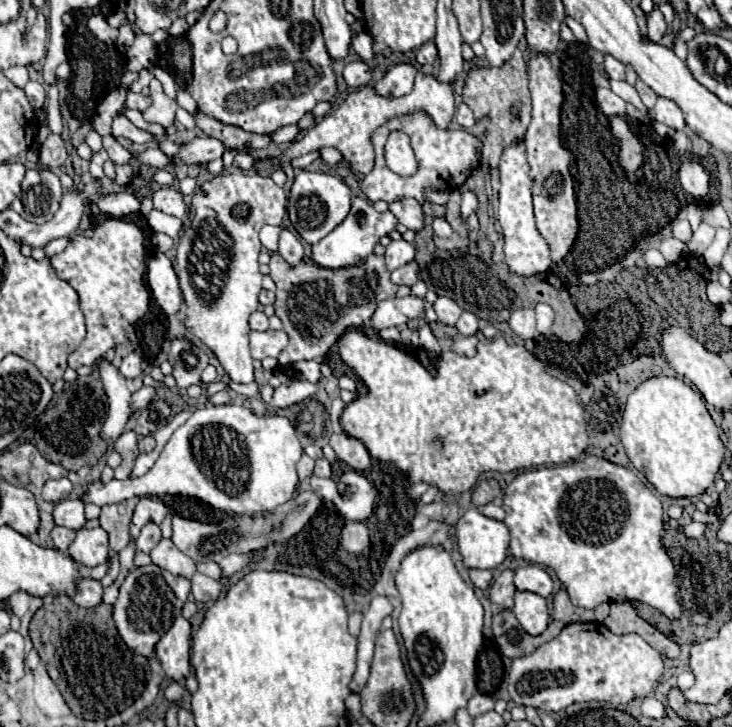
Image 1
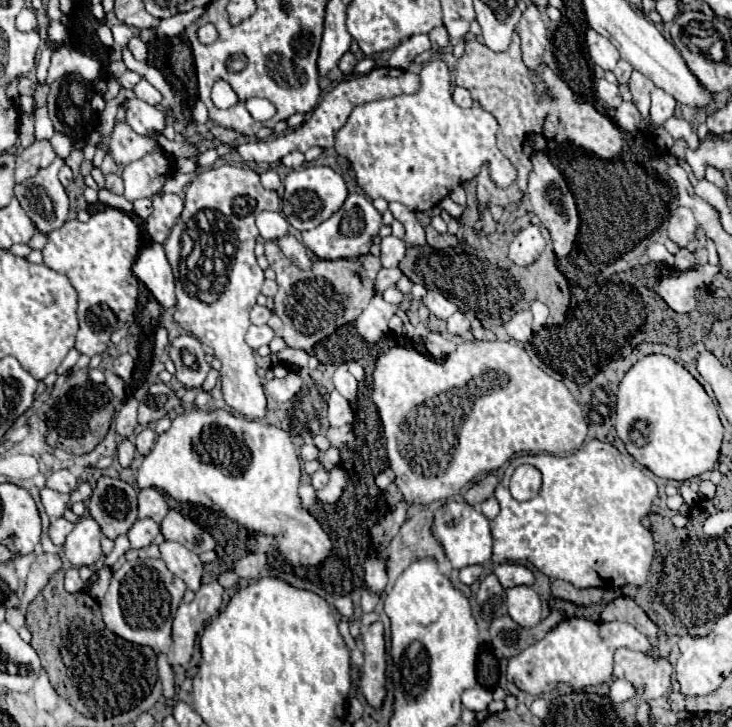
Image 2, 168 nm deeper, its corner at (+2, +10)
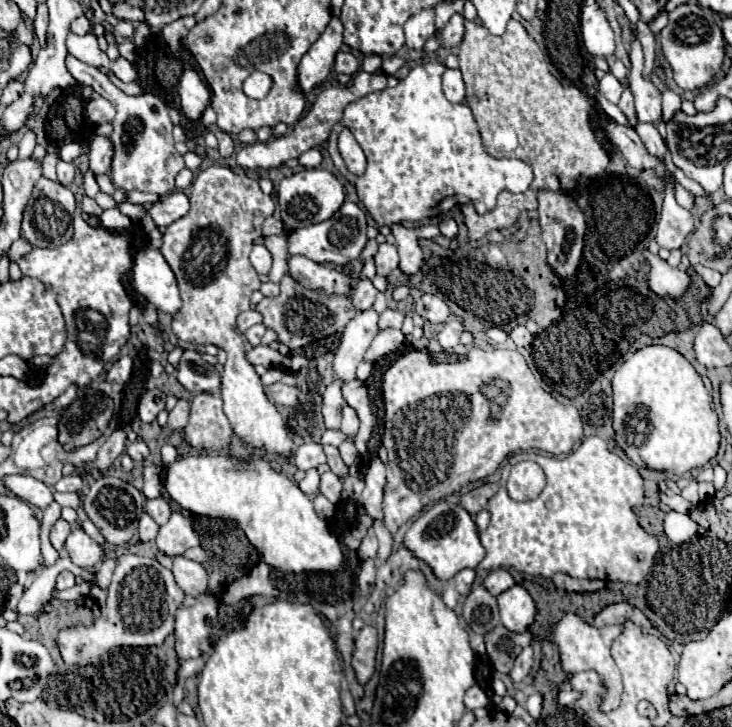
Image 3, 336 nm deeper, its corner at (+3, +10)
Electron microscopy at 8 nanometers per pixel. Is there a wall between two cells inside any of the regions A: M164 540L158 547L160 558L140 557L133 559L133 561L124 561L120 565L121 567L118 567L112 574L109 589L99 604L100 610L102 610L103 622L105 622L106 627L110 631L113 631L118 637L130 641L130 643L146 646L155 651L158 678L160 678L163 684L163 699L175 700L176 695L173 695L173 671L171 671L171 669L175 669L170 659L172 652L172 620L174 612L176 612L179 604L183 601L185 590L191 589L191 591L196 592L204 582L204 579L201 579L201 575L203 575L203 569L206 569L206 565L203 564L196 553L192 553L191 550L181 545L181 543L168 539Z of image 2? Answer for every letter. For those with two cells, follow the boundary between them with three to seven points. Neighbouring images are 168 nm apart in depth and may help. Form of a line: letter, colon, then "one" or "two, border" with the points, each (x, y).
A: two, border (160, 558), (174, 574), (188, 588)

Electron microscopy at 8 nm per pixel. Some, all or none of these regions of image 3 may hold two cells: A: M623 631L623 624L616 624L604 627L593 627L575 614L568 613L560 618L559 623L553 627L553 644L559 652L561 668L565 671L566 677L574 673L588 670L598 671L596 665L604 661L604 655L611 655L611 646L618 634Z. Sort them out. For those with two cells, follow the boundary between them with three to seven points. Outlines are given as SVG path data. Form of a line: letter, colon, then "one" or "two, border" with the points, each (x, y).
A: one

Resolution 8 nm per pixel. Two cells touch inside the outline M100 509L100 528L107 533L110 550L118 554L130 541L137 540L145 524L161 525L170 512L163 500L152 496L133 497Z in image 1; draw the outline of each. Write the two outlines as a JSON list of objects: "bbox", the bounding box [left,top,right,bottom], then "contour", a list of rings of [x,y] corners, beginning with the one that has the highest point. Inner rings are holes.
[{"bbox":[130,497,170,542],"contour":[[[140,497],[130,523],[130,540],[134,542],[140,535],[141,528],[147,523],[161,525],[170,512],[163,500],[156,497]]]},{"bbox":[99,497,139,554],"contour":[[[138,497],[125,499],[119,503],[113,503],[101,507],[99,515],[100,528],[106,531],[109,548],[119,554],[130,540],[130,523],[134,510],[139,501]]]}]

